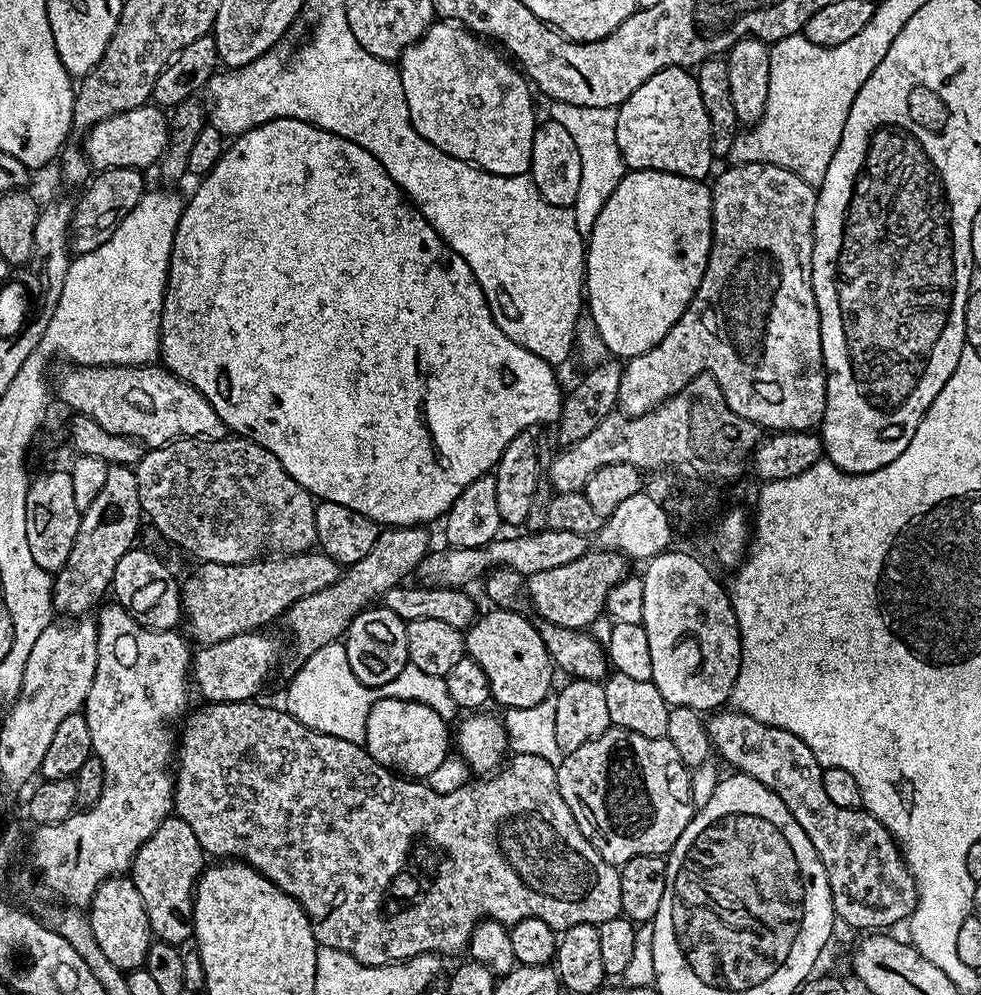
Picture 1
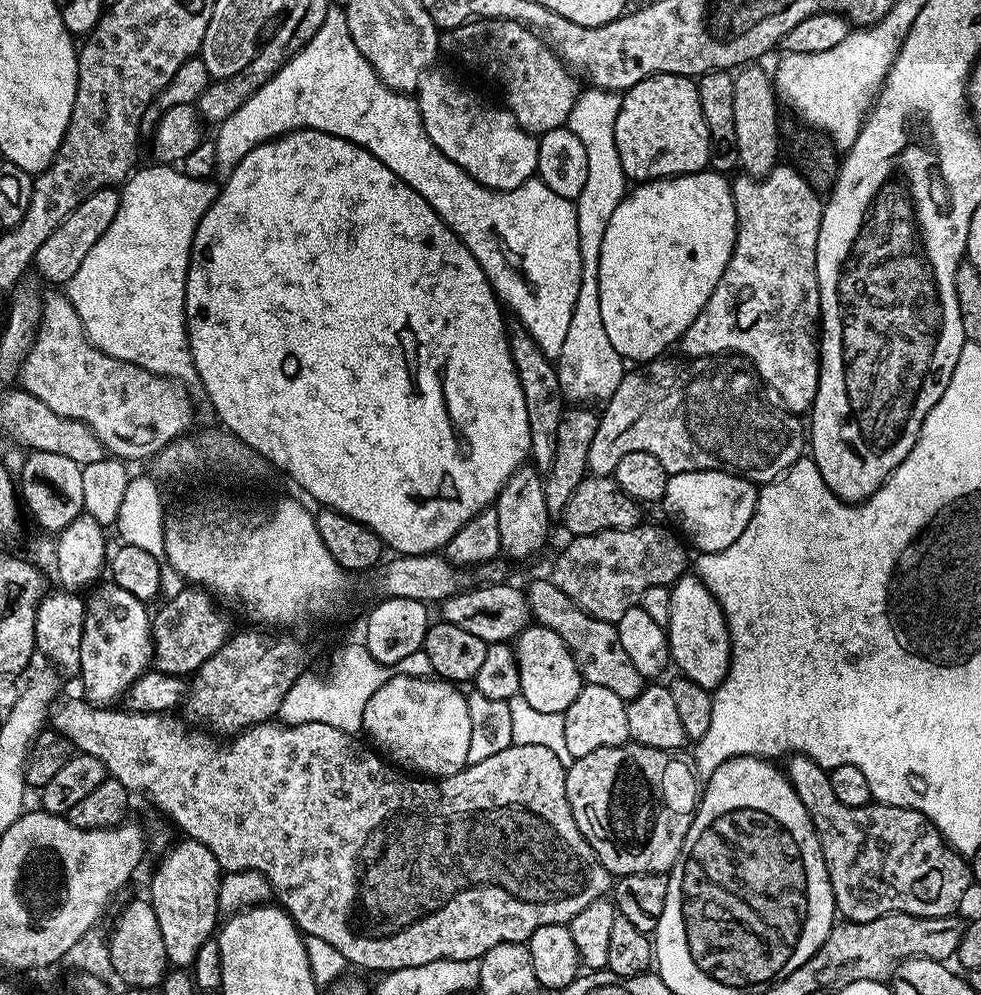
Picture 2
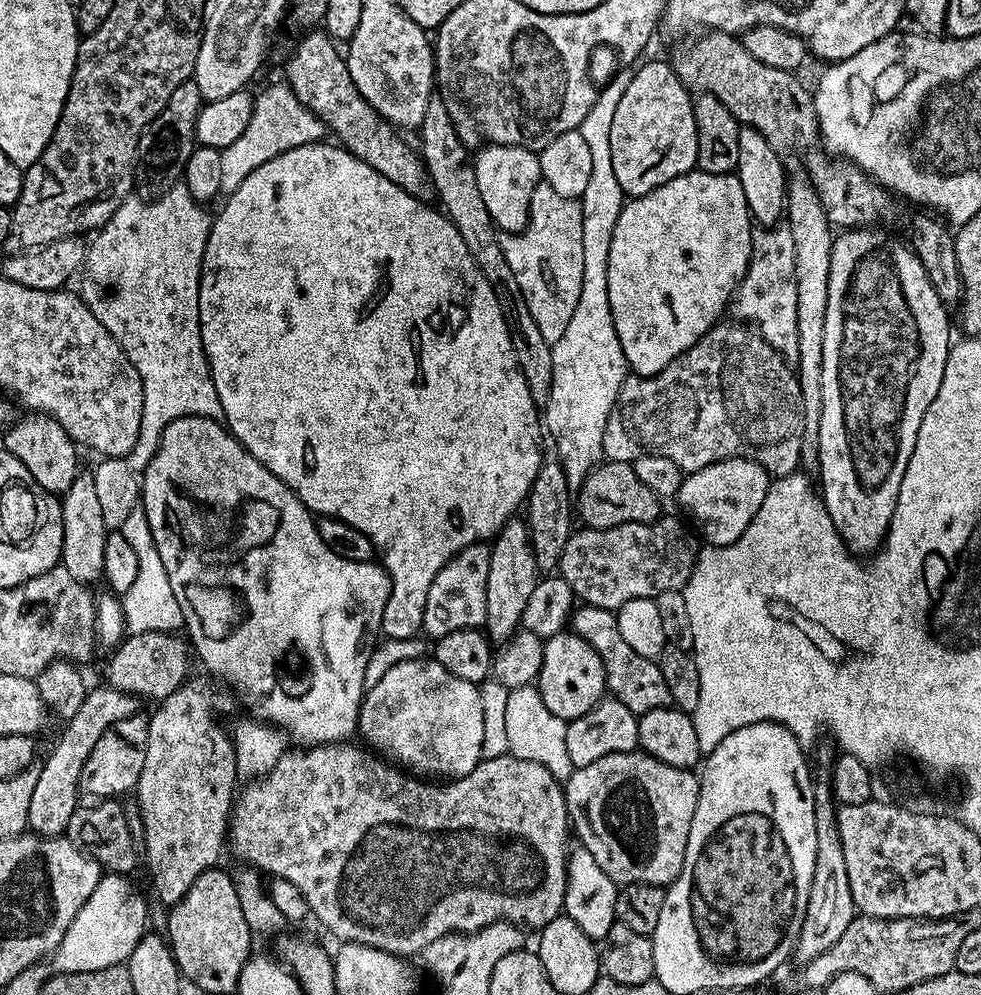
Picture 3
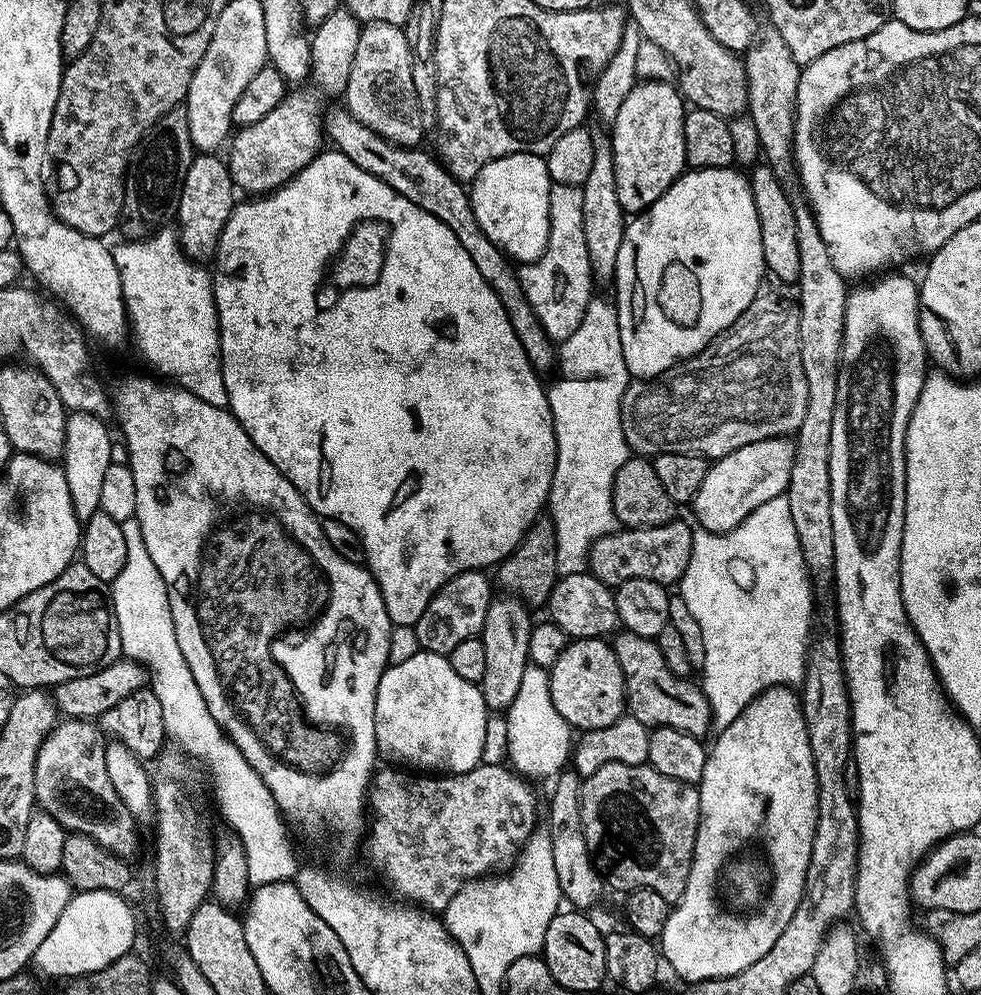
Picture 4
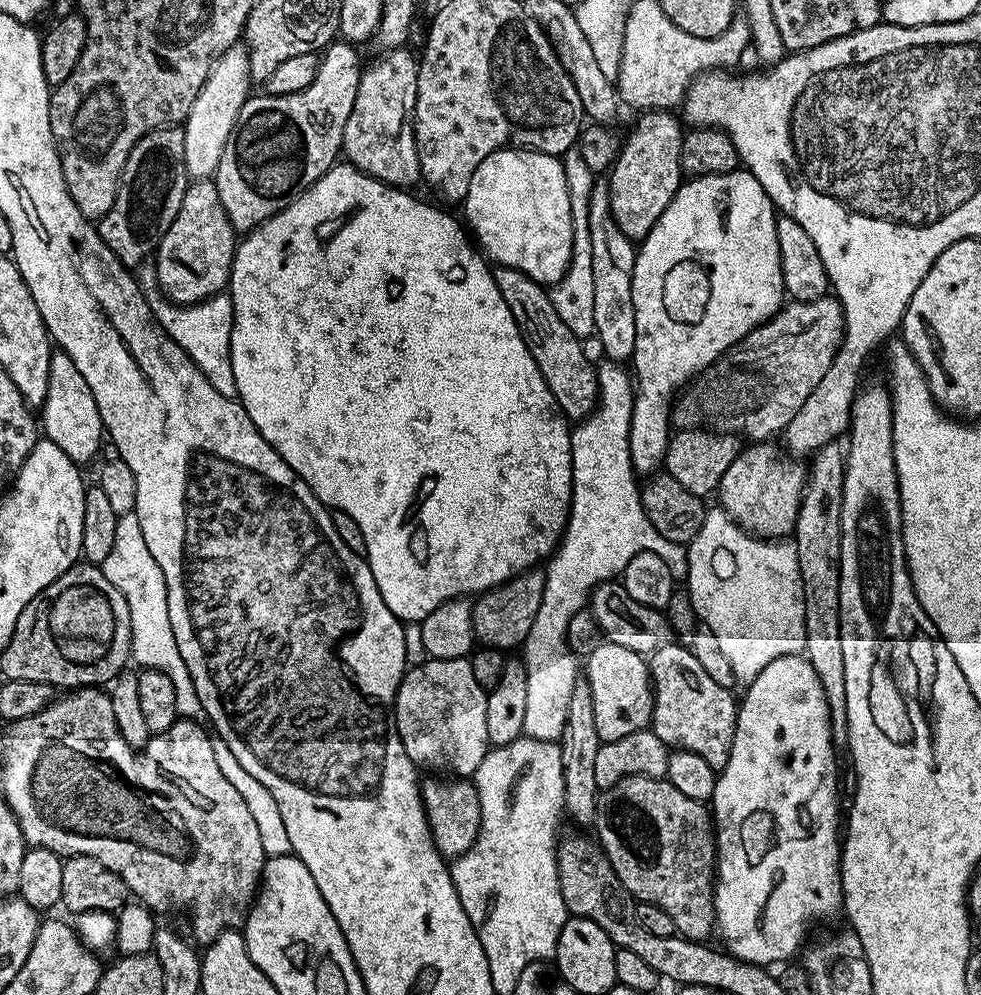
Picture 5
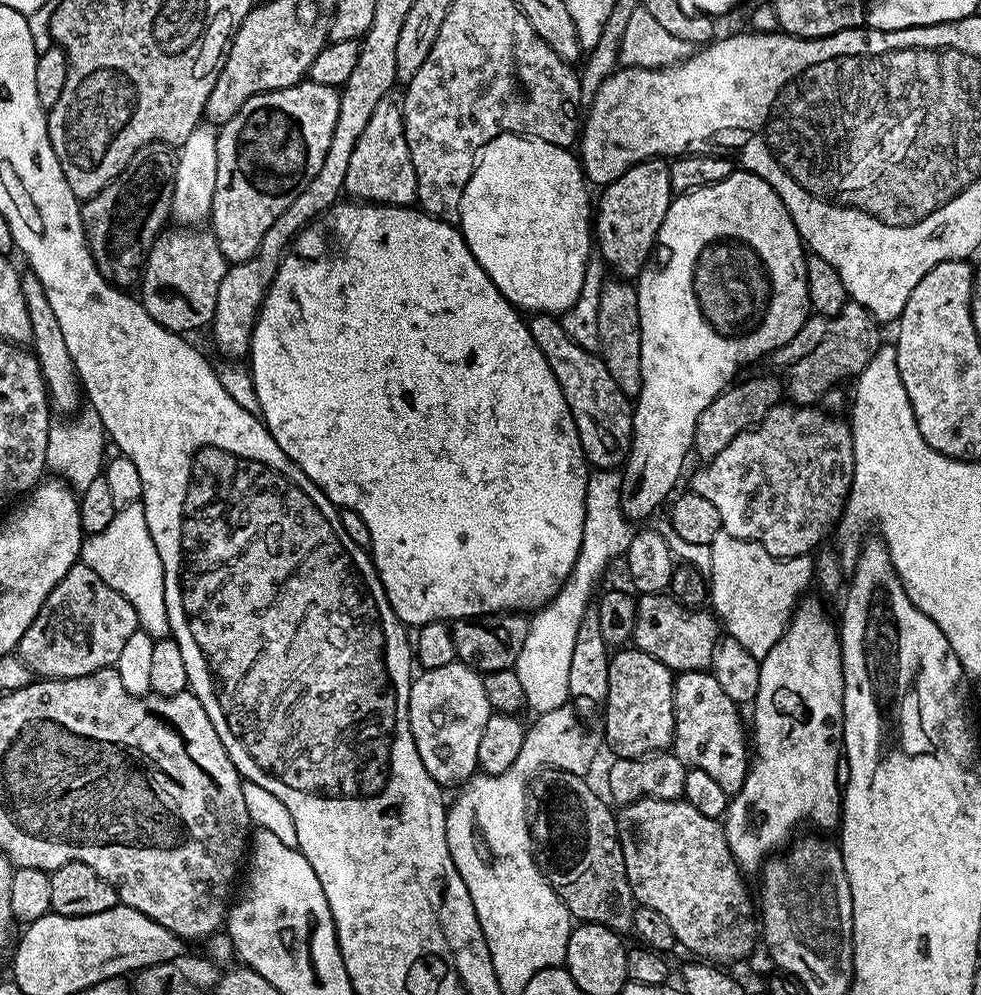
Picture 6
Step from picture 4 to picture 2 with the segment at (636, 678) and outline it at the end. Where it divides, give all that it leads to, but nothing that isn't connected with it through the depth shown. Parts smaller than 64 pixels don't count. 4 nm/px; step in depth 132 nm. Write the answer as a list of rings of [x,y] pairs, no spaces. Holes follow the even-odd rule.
[[[550,578],[534,581],[526,588],[526,599],[531,619],[539,627],[554,630],[554,634],[562,638],[585,684],[606,686],[606,690],[618,694],[618,698],[625,702],[634,699],[646,687],[645,676],[638,674],[634,662],[630,662],[626,650],[622,650],[622,642],[618,642],[615,624],[586,614],[574,601],[566,598],[566,594],[562,594],[562,590],[558,590]]]

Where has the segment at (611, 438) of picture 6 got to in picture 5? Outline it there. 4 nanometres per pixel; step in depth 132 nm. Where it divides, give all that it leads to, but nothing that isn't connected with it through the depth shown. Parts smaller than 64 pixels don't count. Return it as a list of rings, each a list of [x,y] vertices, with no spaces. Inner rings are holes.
[[[493,267],[492,277],[498,290],[502,290],[502,298],[506,298],[506,306],[510,306],[510,314],[514,314],[514,322],[565,417],[572,422],[588,419],[598,407],[600,376],[592,369],[580,345],[583,344],[581,337],[575,336],[570,326],[558,318],[558,310],[554,310],[549,289],[522,274],[522,270],[513,268]]]

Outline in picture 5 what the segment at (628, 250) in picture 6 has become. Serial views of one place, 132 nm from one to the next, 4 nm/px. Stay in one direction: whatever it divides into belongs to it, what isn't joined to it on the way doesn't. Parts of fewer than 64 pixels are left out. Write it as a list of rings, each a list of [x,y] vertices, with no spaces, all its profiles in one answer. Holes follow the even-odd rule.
[[[648,110],[637,116],[640,117],[637,118],[632,133],[623,137],[620,155],[606,176],[614,222],[618,222],[618,230],[622,230],[622,234],[626,234],[626,238],[633,242],[639,242],[650,234],[654,222],[658,222],[666,206],[670,206],[682,183],[681,121],[676,121],[672,117],[673,113],[668,110]]]

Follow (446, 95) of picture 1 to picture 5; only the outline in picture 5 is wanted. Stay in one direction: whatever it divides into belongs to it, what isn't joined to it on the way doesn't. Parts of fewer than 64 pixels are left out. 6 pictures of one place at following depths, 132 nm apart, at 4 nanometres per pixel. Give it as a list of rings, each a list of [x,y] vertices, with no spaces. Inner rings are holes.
[[[523,146],[491,152],[474,170],[462,208],[475,243],[493,265],[522,270],[545,286],[566,274],[574,246],[574,218],[561,157]]]

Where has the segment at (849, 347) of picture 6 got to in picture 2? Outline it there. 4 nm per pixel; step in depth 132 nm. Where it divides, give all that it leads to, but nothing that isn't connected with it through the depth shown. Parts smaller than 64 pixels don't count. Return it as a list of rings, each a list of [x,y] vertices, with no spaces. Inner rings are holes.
[[[721,354],[718,356],[697,356],[695,358],[685,359],[685,364],[675,364],[669,358],[657,358],[643,366],[636,366],[633,370],[625,371],[622,382],[618,382],[618,390],[603,405],[599,413],[600,425],[594,434],[594,442],[590,442],[590,454],[588,455],[588,472],[594,476],[612,476],[618,466],[618,458],[622,454],[630,454],[634,450],[642,450],[646,454],[654,454],[658,462],[671,474],[673,472],[697,472],[698,470],[718,470],[719,472],[729,472],[735,476],[746,478],[751,484],[763,486],[772,483],[773,480],[779,480],[787,472],[794,462],[802,459],[806,452],[806,424],[804,424],[799,415],[788,411],[783,406],[777,406],[771,399],[760,393],[762,389],[761,381],[758,379],[755,371],[750,370],[749,365],[741,357],[735,354]]]

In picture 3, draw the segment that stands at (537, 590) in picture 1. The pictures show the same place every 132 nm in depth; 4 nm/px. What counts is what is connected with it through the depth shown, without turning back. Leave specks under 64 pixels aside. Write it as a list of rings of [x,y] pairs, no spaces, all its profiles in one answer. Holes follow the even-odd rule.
[[[665,515],[659,520],[654,520],[650,524],[619,524],[613,528],[589,528],[587,526],[573,531],[572,537],[566,542],[566,550],[562,550],[562,558],[560,559],[560,567],[558,574],[563,580],[568,583],[572,590],[573,597],[577,601],[583,602],[585,605],[594,608],[610,608],[618,609],[626,602],[630,602],[634,598],[646,598],[647,600],[660,596],[666,590],[681,590],[687,584],[690,574],[696,565],[696,557],[698,555],[698,544],[692,541],[692,536],[688,533],[688,528],[680,520],[675,520],[674,517]]]

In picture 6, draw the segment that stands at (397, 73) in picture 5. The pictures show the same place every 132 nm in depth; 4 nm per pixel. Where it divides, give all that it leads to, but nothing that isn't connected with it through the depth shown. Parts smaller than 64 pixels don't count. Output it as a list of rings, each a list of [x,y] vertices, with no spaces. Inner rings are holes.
[[[389,98],[374,106],[374,114],[354,146],[350,166],[346,169],[344,192],[353,201],[370,204],[393,204],[395,208],[412,206],[417,203],[418,178],[414,174],[414,162],[406,146],[404,114],[399,103]]]

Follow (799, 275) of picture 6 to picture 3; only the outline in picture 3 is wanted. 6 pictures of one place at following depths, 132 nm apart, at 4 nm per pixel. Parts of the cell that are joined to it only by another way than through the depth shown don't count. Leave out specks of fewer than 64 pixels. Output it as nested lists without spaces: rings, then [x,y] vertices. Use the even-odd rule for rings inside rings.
[[[693,170],[684,176],[674,178],[662,186],[658,186],[650,194],[629,199],[624,205],[622,214],[618,214],[618,222],[614,226],[614,242],[610,242],[610,266],[608,281],[610,282],[610,310],[614,318],[614,326],[618,330],[618,342],[622,342],[622,354],[626,354],[629,369],[637,376],[653,376],[658,374],[674,358],[681,356],[687,348],[697,344],[713,324],[729,307],[730,301],[740,285],[740,280],[746,274],[748,263],[752,257],[752,233],[754,221],[748,210],[746,194],[742,194],[742,182],[734,174],[710,174]]]

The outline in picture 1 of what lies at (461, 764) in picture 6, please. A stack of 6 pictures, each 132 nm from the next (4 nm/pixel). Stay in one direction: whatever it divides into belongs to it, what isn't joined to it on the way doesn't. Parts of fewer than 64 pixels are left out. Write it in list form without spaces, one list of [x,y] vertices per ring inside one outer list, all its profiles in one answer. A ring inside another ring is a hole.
[[[377,700],[366,718],[366,738],[363,747],[383,768],[390,768],[408,778],[426,778],[433,774],[450,756],[450,724],[443,720],[434,709],[416,701]]]

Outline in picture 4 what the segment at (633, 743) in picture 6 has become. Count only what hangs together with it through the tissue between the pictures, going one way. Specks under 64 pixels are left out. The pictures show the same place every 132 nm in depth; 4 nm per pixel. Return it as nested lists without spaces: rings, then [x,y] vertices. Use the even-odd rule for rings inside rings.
[[[607,639],[569,642],[551,666],[548,685],[558,714],[562,714],[562,718],[566,718],[566,722],[581,733],[610,726],[610,722],[618,722],[618,718],[625,715],[622,666],[616,660],[615,647]]]

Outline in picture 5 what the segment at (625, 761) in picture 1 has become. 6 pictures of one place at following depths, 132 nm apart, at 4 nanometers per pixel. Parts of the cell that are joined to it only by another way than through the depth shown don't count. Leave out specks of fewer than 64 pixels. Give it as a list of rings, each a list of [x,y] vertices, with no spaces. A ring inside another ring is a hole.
[[[627,776],[618,781],[614,786],[603,789],[599,793],[596,801],[595,828],[596,832],[594,831],[594,836],[599,843],[600,849],[606,854],[610,866],[614,866],[614,874],[618,874],[618,882],[622,882],[622,886],[626,886],[626,890],[632,897],[641,904],[662,906],[662,910],[666,910],[666,914],[670,914],[677,933],[685,936],[687,940],[704,942],[709,939],[707,937],[708,935],[713,935],[714,913],[712,911],[712,893],[716,883],[716,833],[709,809],[701,801],[695,800],[694,798],[686,798],[686,794],[680,793],[666,778],[655,780],[654,778],[646,778],[645,776]]]

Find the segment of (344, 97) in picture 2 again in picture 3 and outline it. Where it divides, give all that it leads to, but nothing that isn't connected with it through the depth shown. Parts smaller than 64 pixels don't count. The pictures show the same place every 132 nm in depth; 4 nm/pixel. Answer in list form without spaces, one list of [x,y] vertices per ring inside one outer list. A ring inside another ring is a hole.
[[[287,83],[272,84],[261,96],[255,97],[254,114],[250,114],[250,123],[246,130],[239,135],[231,146],[220,149],[222,158],[222,186],[221,193],[227,194],[238,190],[238,186],[262,162],[270,162],[270,158],[278,158],[291,148],[318,144],[325,139],[324,123],[304,106],[294,94],[294,90]],[[537,184],[530,198],[528,225],[520,232],[501,235],[500,245],[542,338],[551,345],[558,342],[578,307],[578,294],[582,294],[582,206],[579,200],[562,198],[549,184]]]

